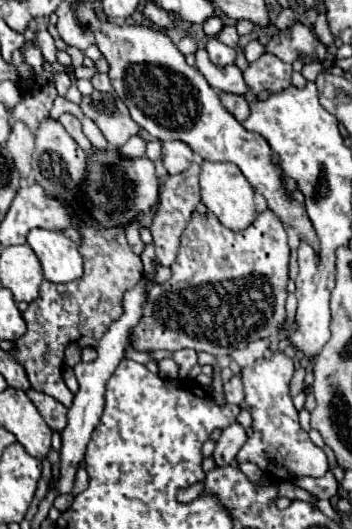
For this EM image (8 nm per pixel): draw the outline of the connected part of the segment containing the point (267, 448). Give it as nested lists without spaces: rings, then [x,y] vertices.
[[[274,351],[270,359],[258,359],[248,367],[242,367],[240,379],[244,383],[244,401],[240,403],[252,415],[252,437],[238,451],[238,463],[256,463],[270,481],[290,481],[298,477],[324,477],[330,469],[326,453],[316,447],[308,433],[298,423],[298,411],[290,397],[290,379],[294,375],[294,361]]]

